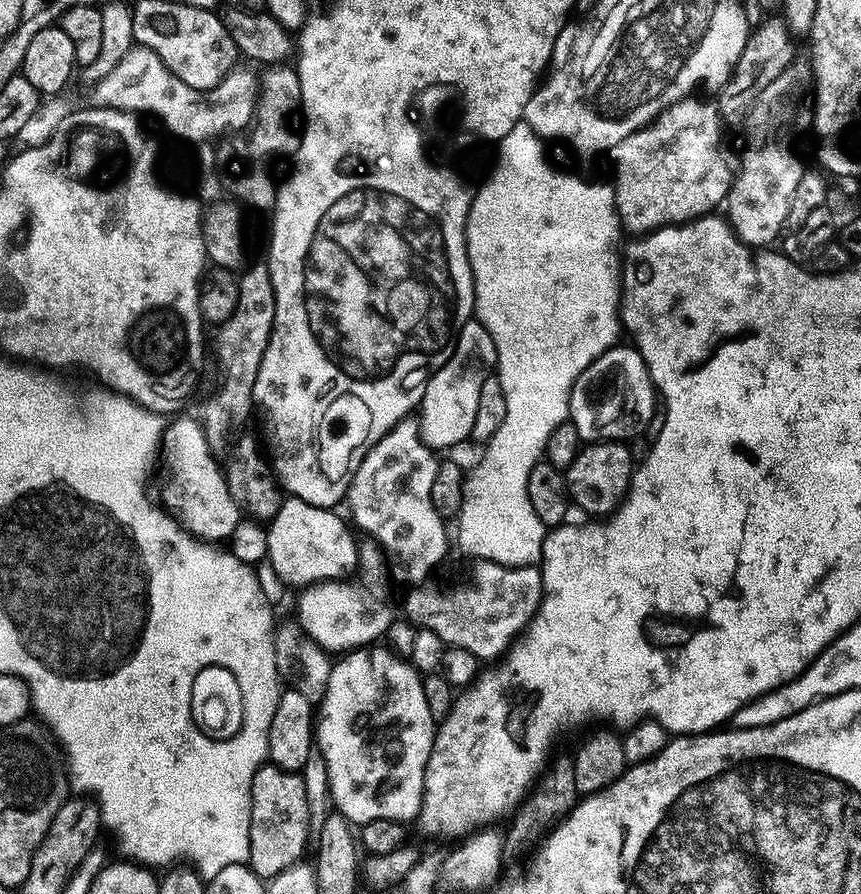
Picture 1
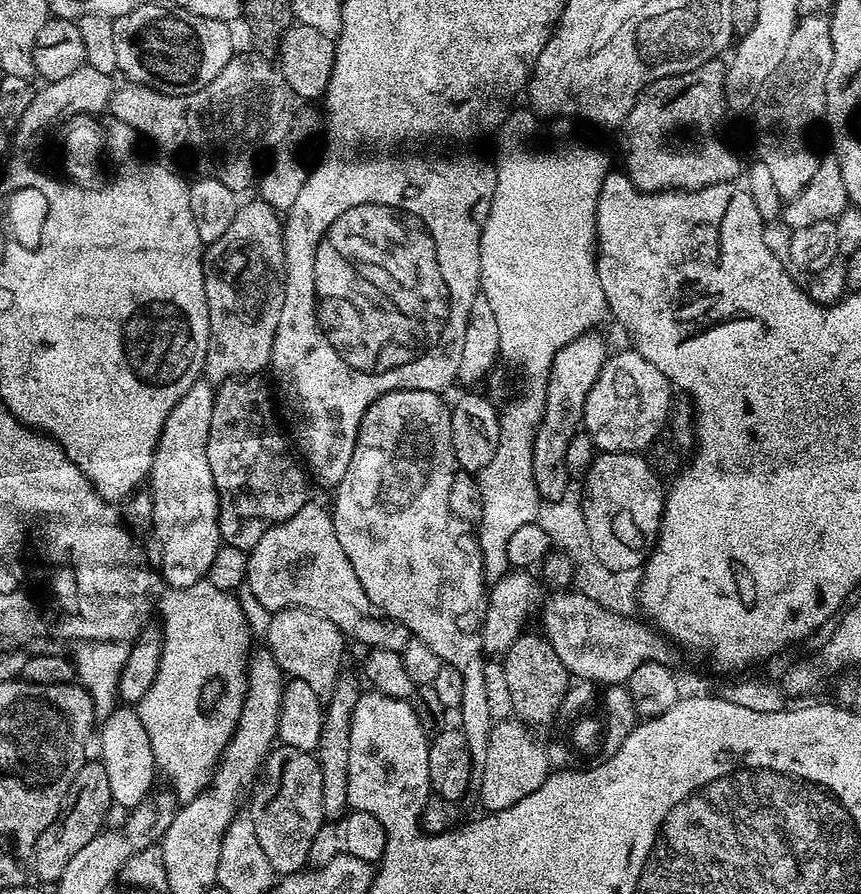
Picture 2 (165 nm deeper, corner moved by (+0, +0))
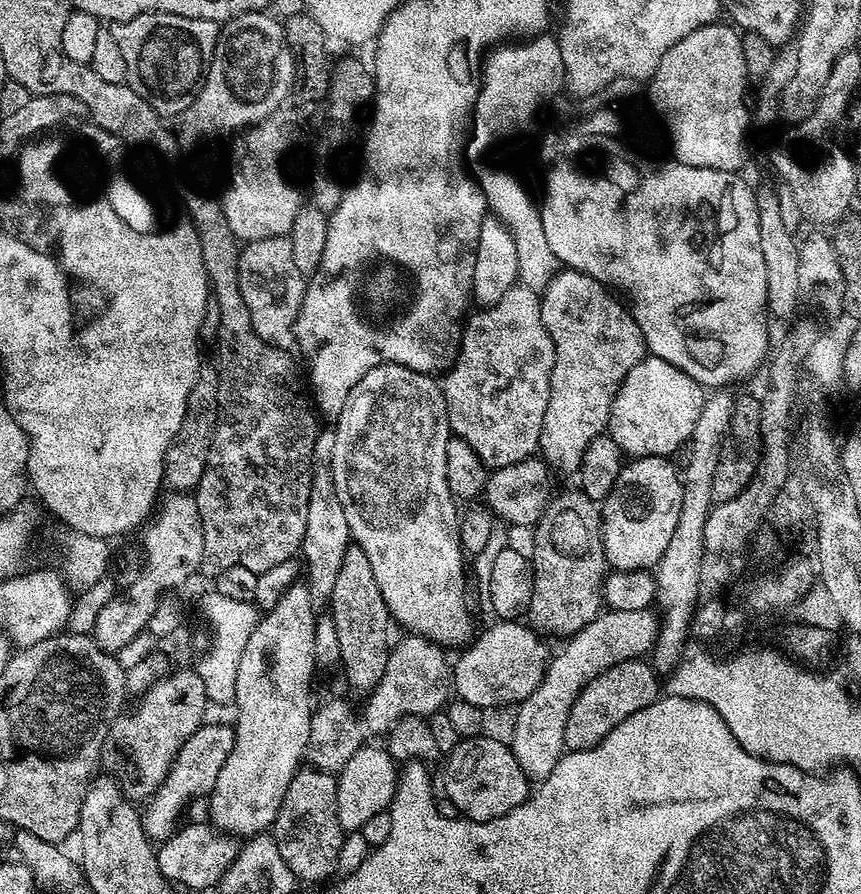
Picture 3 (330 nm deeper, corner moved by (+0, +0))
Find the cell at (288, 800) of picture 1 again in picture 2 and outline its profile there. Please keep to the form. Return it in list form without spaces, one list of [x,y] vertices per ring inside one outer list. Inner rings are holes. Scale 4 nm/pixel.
[[[280,746],[271,753],[271,763],[280,764],[280,785],[272,796],[272,801],[264,808],[260,817],[255,817],[256,837],[266,854],[273,871],[278,874],[299,872],[309,863],[311,847],[318,832],[325,827],[326,821],[322,810],[322,770],[319,759],[312,752],[303,752],[297,748]]]

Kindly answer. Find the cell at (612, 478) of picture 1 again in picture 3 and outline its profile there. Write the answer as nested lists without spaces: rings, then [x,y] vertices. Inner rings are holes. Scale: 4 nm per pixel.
[[[638,456],[629,459],[618,474],[618,482],[610,490],[610,494],[602,501],[602,542],[604,553],[608,559],[609,569],[618,572],[655,569],[656,563],[666,554],[666,546],[670,546],[670,538],[674,538],[674,530],[678,526],[678,514],[682,510],[681,473],[672,465],[671,459],[663,456]]]

